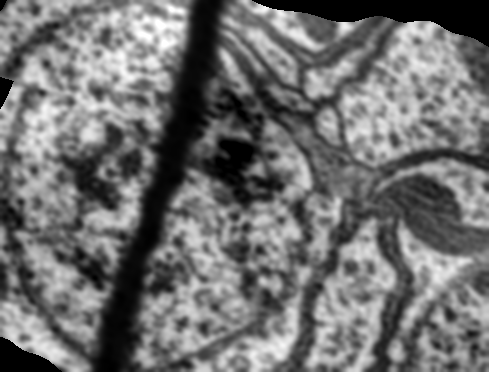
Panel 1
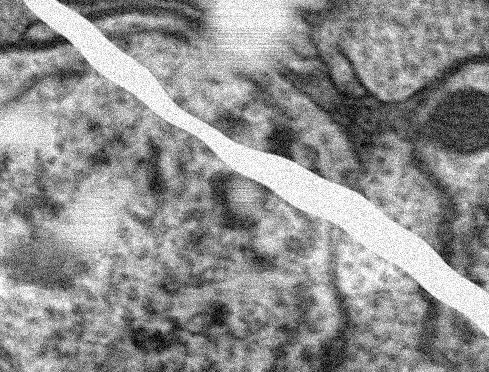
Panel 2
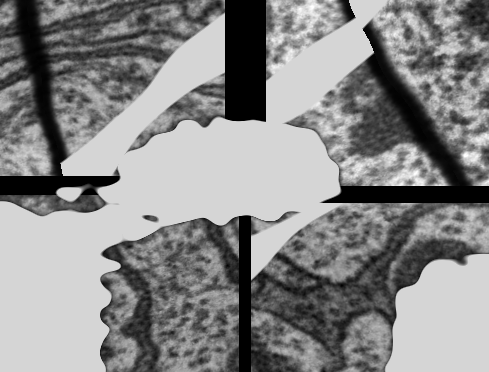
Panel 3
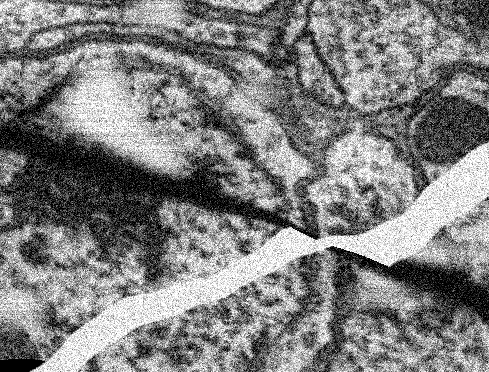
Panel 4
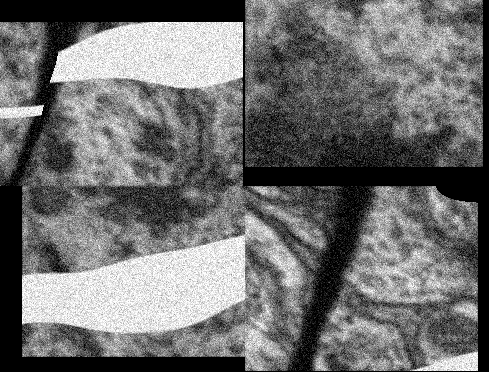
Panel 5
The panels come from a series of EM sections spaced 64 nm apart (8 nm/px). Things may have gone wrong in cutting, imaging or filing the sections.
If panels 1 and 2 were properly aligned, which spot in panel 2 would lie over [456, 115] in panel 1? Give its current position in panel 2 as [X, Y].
[457, 23]

